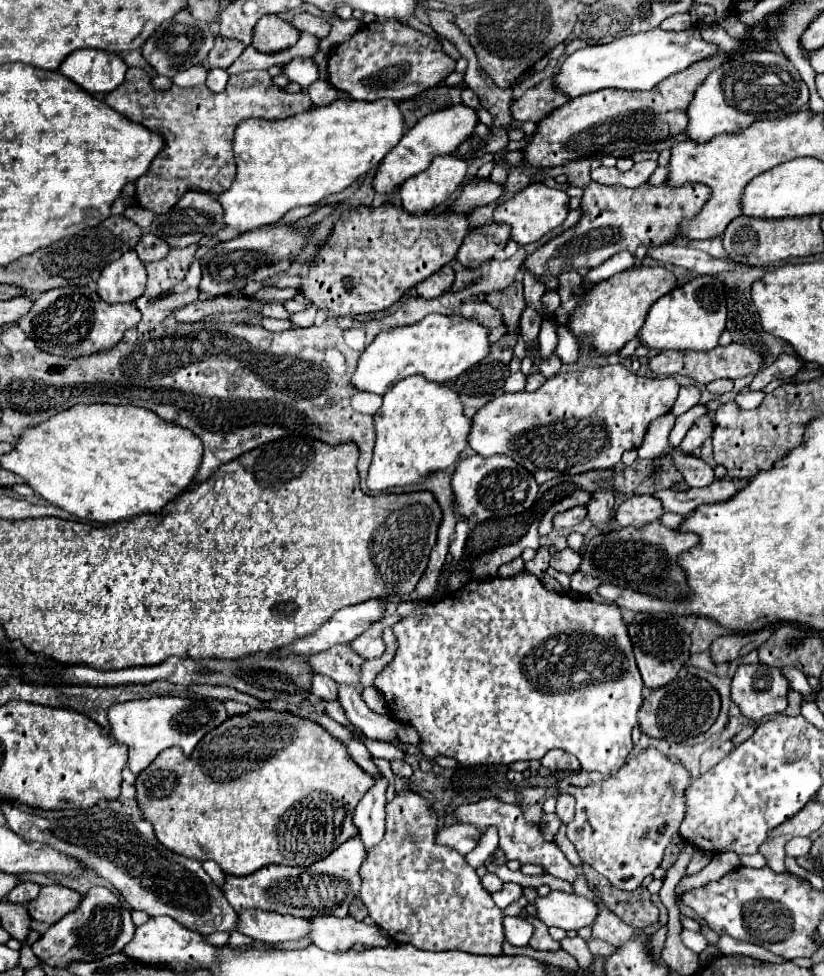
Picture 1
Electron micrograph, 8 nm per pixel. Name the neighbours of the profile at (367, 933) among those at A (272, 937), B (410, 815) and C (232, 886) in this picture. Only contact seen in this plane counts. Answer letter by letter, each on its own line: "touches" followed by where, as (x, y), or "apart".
A: touches (310, 928)
B: touches (384, 931)
C: touches (330, 915)

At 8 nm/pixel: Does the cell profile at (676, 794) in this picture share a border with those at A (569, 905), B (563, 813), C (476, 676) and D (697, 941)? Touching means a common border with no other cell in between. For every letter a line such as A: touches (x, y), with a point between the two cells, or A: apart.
A: apart
B: touches (574, 803)
C: touches (601, 772)
D: apart

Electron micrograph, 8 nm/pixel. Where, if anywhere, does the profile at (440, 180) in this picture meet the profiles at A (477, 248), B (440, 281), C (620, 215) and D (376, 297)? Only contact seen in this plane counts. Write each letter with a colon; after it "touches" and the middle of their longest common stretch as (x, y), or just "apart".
A: apart
B: apart
C: apart
D: touches (413, 213)

